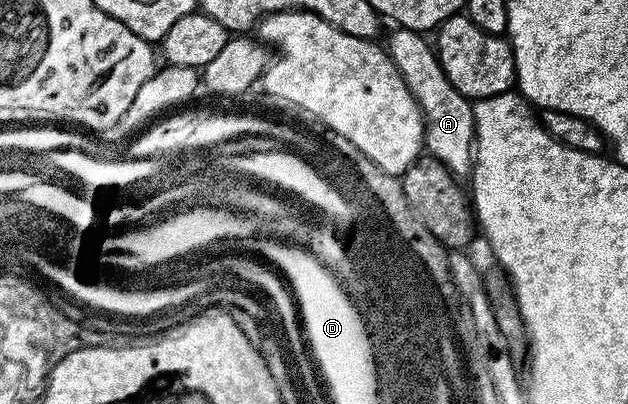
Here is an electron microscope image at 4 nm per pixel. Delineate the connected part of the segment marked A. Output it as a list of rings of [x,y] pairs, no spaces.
[[[393,29],[393,34],[386,41],[388,58],[398,68],[402,80],[406,80],[406,88],[414,96],[424,117],[424,144],[427,153],[437,158],[442,165],[464,180],[471,175],[474,161],[474,143],[476,125],[474,124],[473,103],[446,76],[442,64],[438,60],[433,43],[428,42],[419,30]]]

